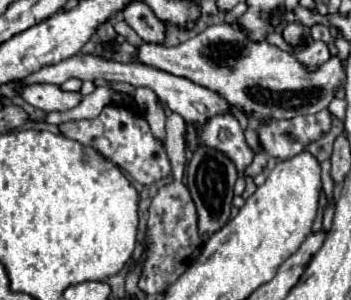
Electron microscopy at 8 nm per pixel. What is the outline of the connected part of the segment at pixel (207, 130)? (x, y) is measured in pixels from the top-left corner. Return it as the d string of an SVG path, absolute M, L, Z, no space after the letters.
M229 113L227 117L213 117L211 121L203 123L201 131L197 133L197 139L205 147L213 147L225 153L235 163L239 173L243 173L243 169L251 165L255 157L253 149L245 143L245 135L239 121Z

